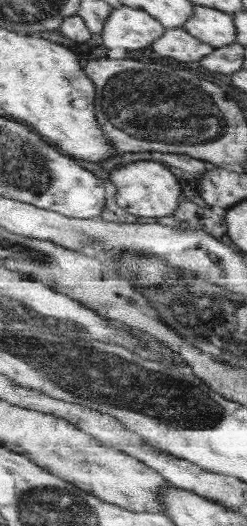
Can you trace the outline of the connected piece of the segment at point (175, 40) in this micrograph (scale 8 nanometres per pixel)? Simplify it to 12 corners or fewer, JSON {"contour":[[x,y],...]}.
{"contour":[[168,28],[151,48],[183,62],[216,49],[185,28]]}

